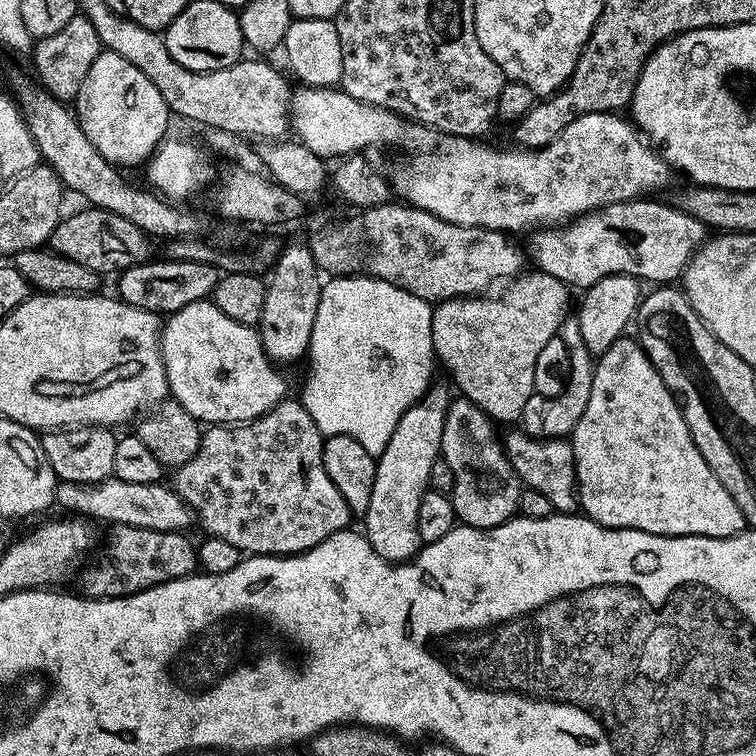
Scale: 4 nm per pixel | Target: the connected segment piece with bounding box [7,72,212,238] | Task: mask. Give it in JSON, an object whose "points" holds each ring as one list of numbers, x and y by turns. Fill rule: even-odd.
{"points":[[12,72,8,76,7,87,14,93,20,111,24,114,26,126,34,138,34,146,40,151,40,160,52,167,69,193,77,192,84,202,93,208,122,214,122,218,134,222,134,226,138,226,150,238,207,237,207,232,212,228,212,220,206,213,169,202,155,191,146,192,124,180,123,174,120,173,123,171,106,158,102,158,90,138,86,138,75,111,66,106,65,101,55,100,43,86,37,86,29,80,20,72]]}

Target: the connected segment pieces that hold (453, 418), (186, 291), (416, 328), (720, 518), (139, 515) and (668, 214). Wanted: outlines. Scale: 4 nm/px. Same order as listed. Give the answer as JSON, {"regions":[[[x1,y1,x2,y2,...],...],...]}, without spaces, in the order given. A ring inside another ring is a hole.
{"regions":[[[456,398,446,410,446,426,442,426,442,446,440,456,450,466,450,474,454,474,451,497,456,511,457,521,469,528,493,528,513,519,517,515,516,507,522,487,514,466,510,466,510,458,504,452,501,437,496,437,497,425,472,400]],[[167,258,155,260,153,259,146,264,135,264,119,273,119,299,125,300,130,306,138,306,142,310,150,310,157,314,171,314,180,312,182,306,207,301,221,278,221,273,215,264,186,262,185,260,170,260]],[[367,274,354,276,334,276,325,279,320,285,320,297,318,298,318,314,314,314,314,330,310,334,310,346,308,347,307,363,312,363,308,368,308,377,304,380,304,396,302,403,305,410,314,418,321,437,349,436,354,438,366,450,366,454,379,458,386,450,386,442,390,442,390,434,394,434,394,426,424,397,432,380,432,364,434,368,434,353,432,351,432,310,433,305,427,300,410,294,410,290,402,290,385,280,379,280]],[[621,338,616,340,614,346,610,346,610,350,606,350,595,361,590,402,586,402,586,411,582,413,582,418,578,418,578,426,572,431,570,439,574,450,574,462,576,463,578,504,583,515,587,516,588,519,607,528,633,528,634,530,642,530,659,536,713,536,714,538,726,538,727,536,736,536,745,531,746,525,742,510,738,510,738,506,734,502,734,498,730,498,726,486,722,486,722,482,718,482,718,478,710,470,706,458,702,458,702,454,686,426,684,414,680,410,680,405,676,403,675,396,666,386,666,382,662,382,658,370,650,362,650,358,635,339]],[[109,478,97,484,75,484,60,482,56,486,54,497,57,505,65,508,65,513,75,514,89,521,105,520,108,526,125,524,138,526,142,530,159,532,187,533,188,527,194,524,194,513,190,505,176,493,175,487,167,483,147,484,146,482,122,482]],[[637,198,597,208,594,212,587,212,555,228,535,229,528,238,526,252,531,263,533,260,536,263,533,265,539,271,558,278,573,289,583,290,602,278,619,275,635,276,641,282,653,280,651,283,656,286,668,286,683,277,694,254,704,244,706,225,678,206,672,205,671,208,668,204,659,204,656,198]]]}

